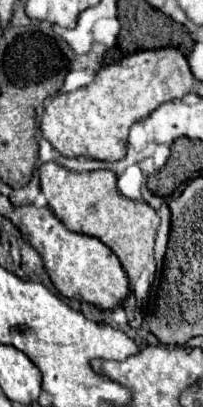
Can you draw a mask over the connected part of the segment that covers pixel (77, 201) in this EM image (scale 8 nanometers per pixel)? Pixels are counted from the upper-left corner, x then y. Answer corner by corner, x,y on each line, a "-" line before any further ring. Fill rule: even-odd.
43,163
39,167
41,177
41,191
49,201
51,211
55,217
75,233
85,233
91,237
101,239
121,261
127,277
129,289
133,297
127,297
123,309
127,311
133,325
141,325
141,301
143,297
137,295
137,289
145,289
141,283
141,275
155,275
155,259
153,259
153,245
155,233
159,227
159,215
153,207
141,201
127,199
117,189
117,175
115,171
91,171
91,173
75,173
67,171
57,163

